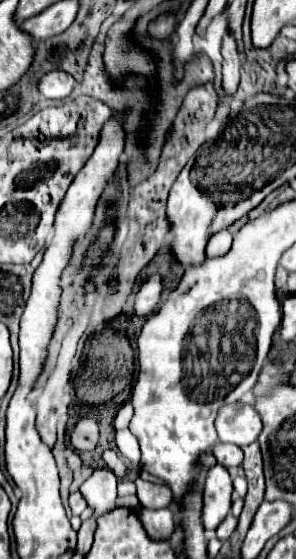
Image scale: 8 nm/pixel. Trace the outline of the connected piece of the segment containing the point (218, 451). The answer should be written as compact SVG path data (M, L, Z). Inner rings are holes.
M217 444L213 448L213 456L217 458L217 462L225 468L231 468L231 466L239 466L243 462L243 450L235 444Z

